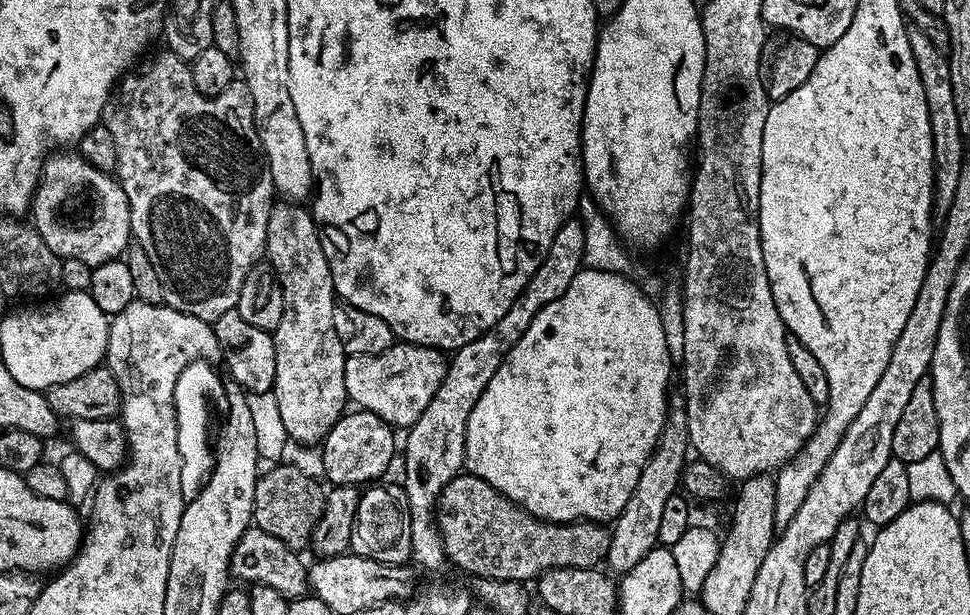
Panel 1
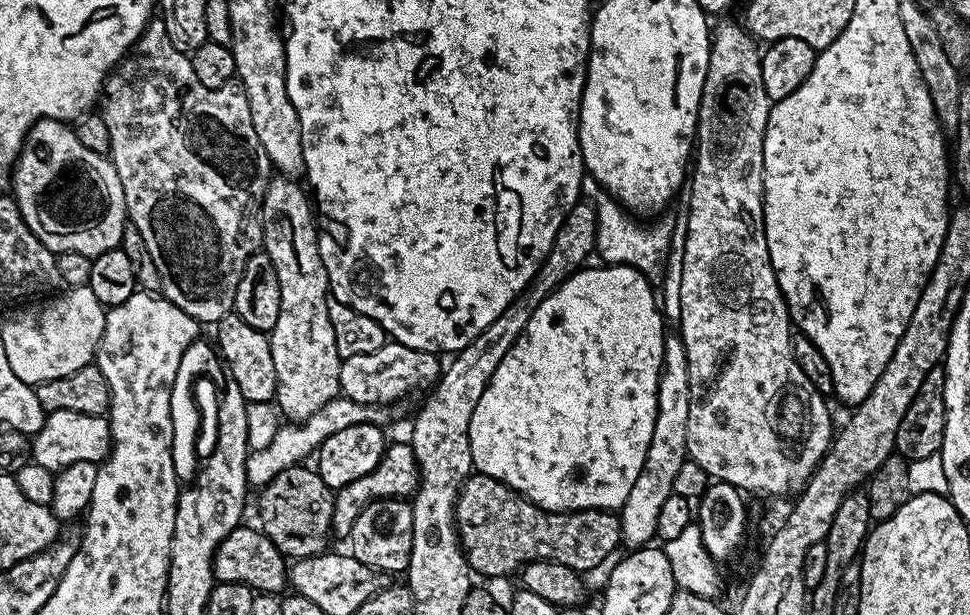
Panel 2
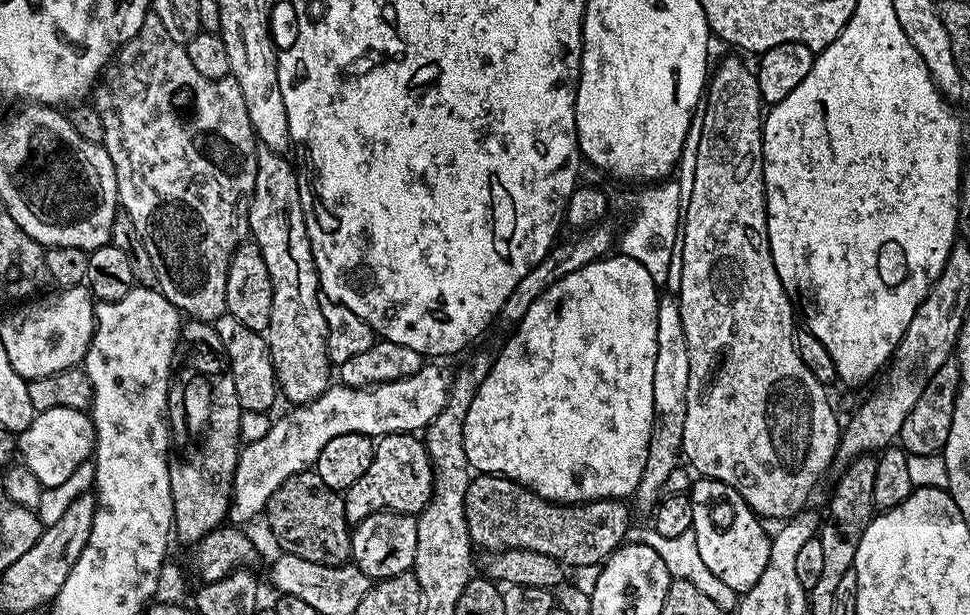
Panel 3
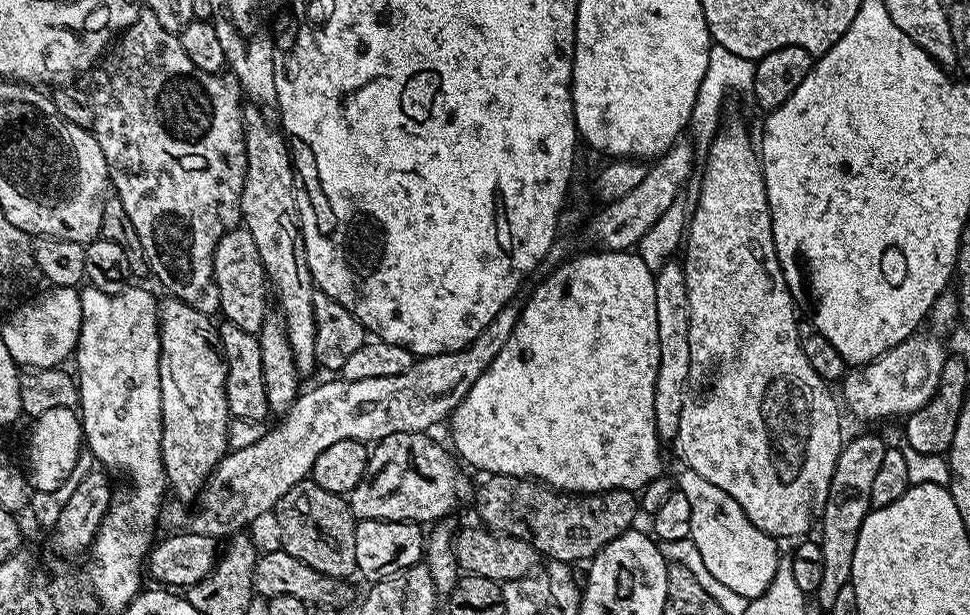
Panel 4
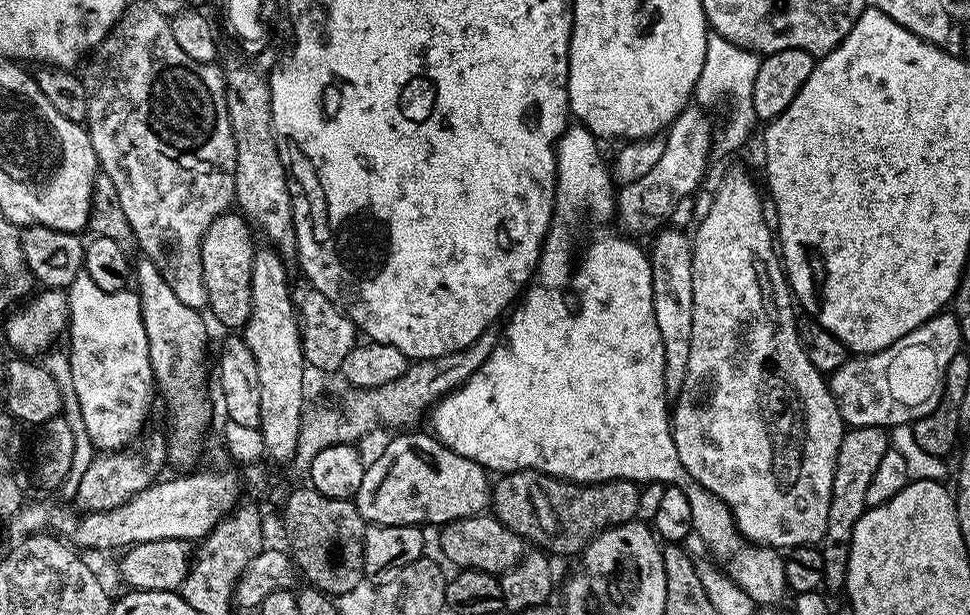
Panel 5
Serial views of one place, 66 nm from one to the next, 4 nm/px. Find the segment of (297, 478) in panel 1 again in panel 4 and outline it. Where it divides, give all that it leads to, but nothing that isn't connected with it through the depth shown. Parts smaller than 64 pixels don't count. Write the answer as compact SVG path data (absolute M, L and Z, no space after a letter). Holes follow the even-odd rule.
M309 478L290 486L290 490L282 494L274 509L275 516L280 527L279 547L286 554L336 580L344 580L356 572L354 530L358 521L344 496L322 490L322 486Z

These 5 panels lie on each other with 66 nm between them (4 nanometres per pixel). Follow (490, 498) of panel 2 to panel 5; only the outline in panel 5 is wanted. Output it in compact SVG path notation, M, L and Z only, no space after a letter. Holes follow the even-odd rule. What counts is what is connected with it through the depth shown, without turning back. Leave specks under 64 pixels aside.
M509 472L493 483L490 508L497 520L529 545L548 554L572 558L583 553L599 532L633 523L640 490L641 485L633 480L573 484L570 480L559 480L557 476L541 472Z

